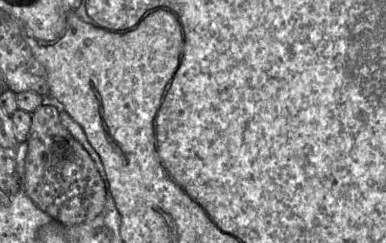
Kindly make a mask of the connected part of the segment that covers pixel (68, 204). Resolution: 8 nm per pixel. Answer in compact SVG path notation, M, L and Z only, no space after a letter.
M45 101L31 114L23 191L45 213L65 227L96 219L106 204L105 184L89 153L62 124L59 111Z

